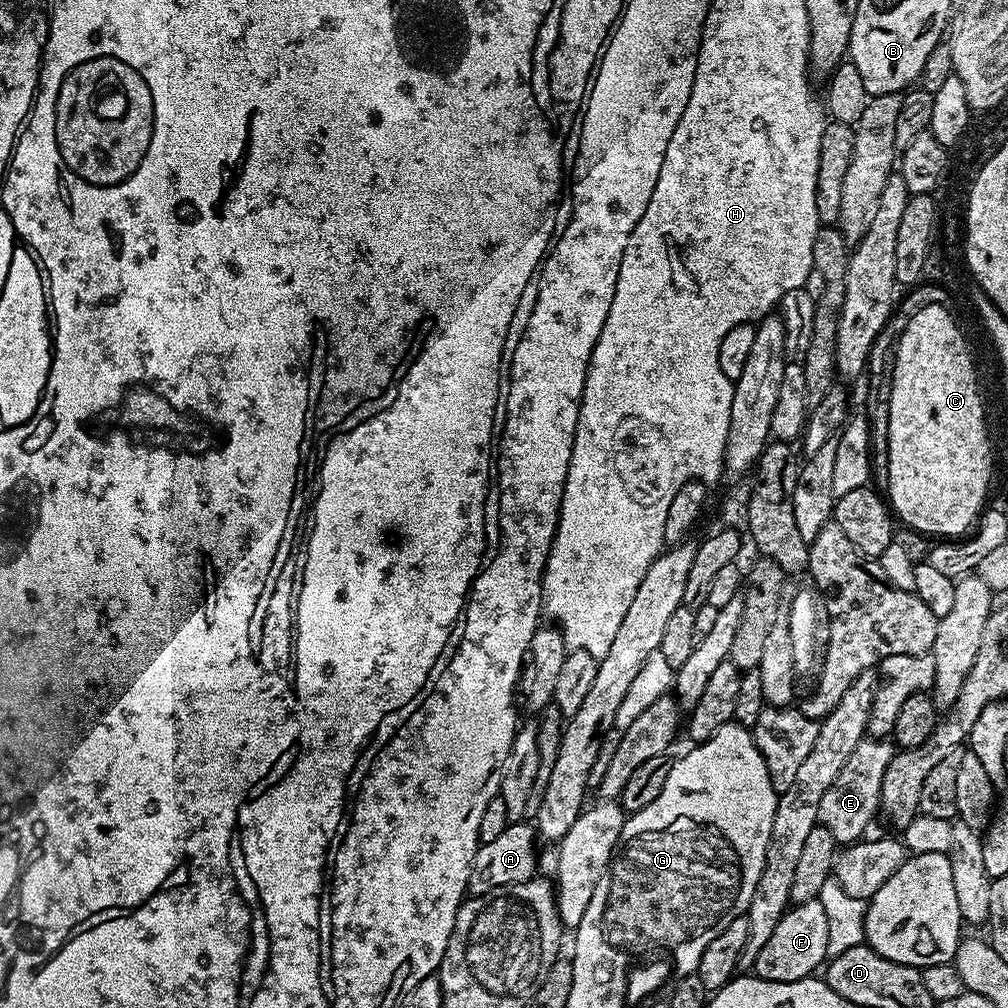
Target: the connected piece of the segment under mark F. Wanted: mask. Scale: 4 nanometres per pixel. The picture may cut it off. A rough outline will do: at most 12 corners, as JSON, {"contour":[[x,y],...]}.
{"contour":[[815,899],[792,904],[751,971],[804,980],[829,959],[829,923]]}

